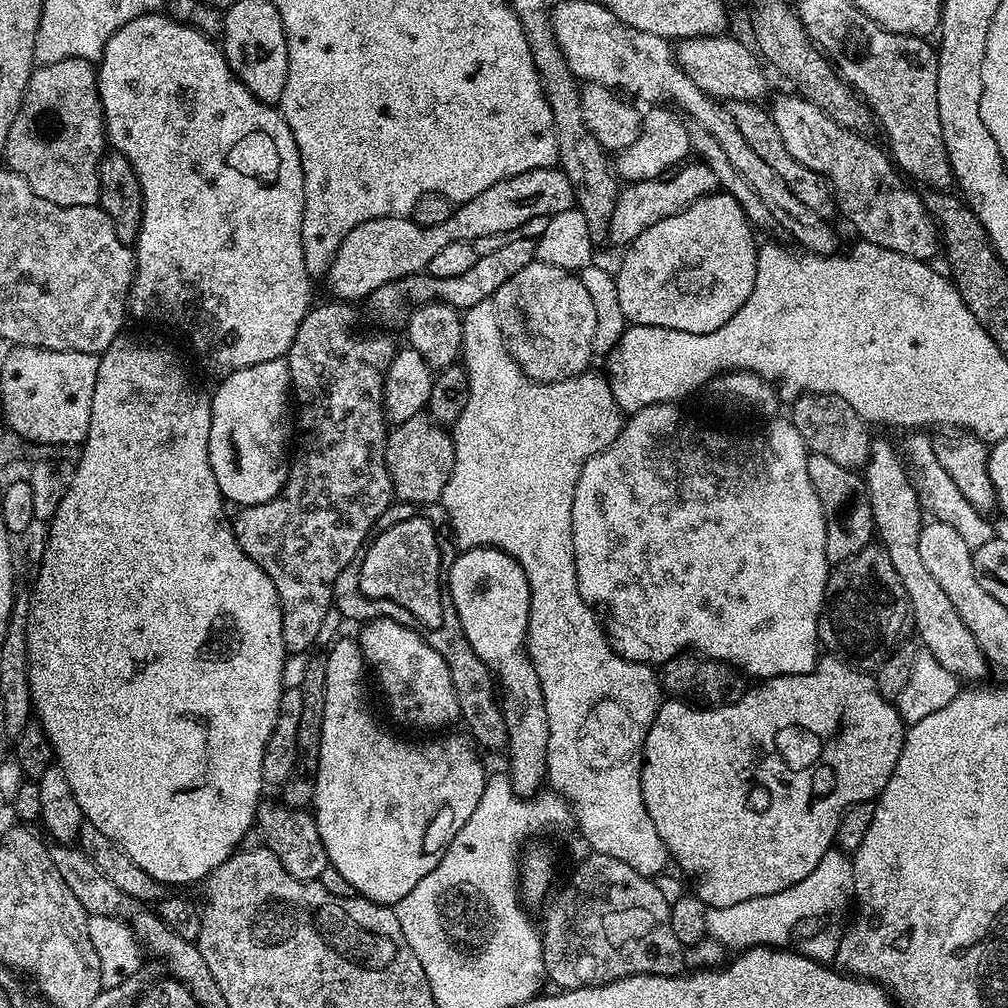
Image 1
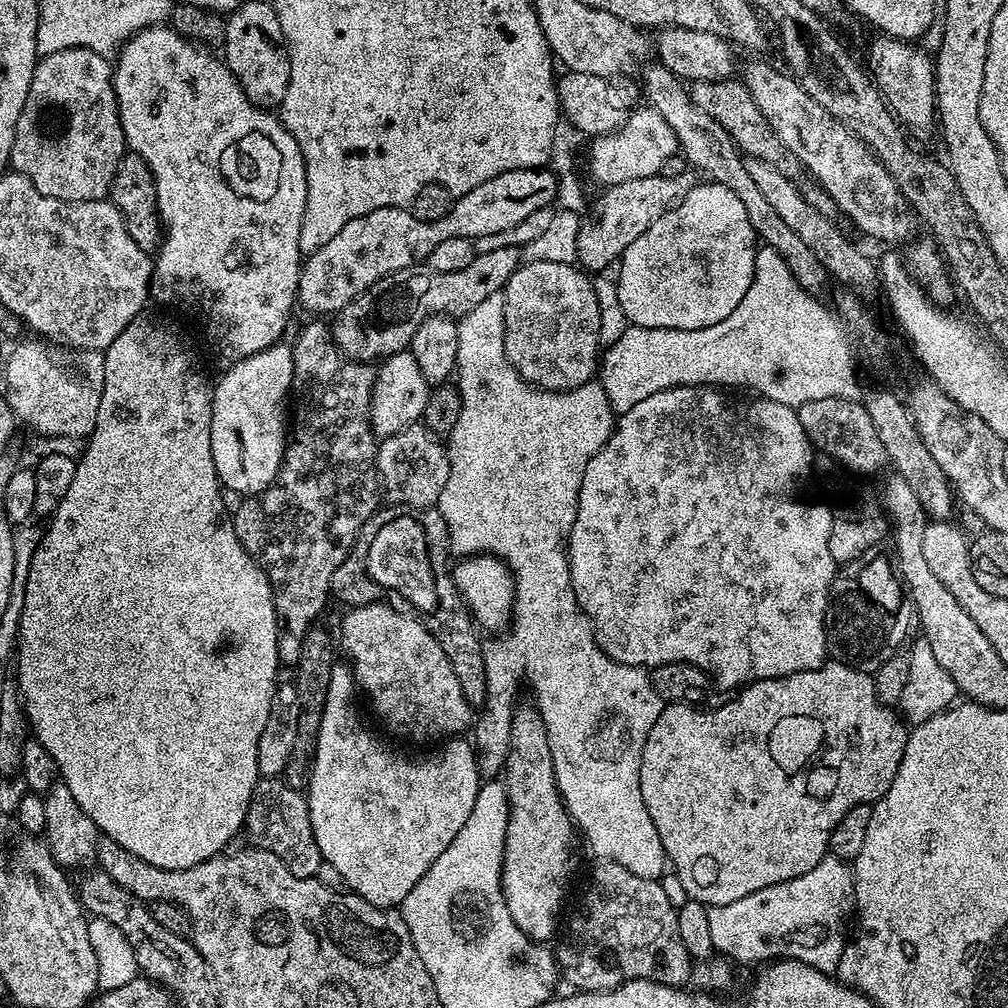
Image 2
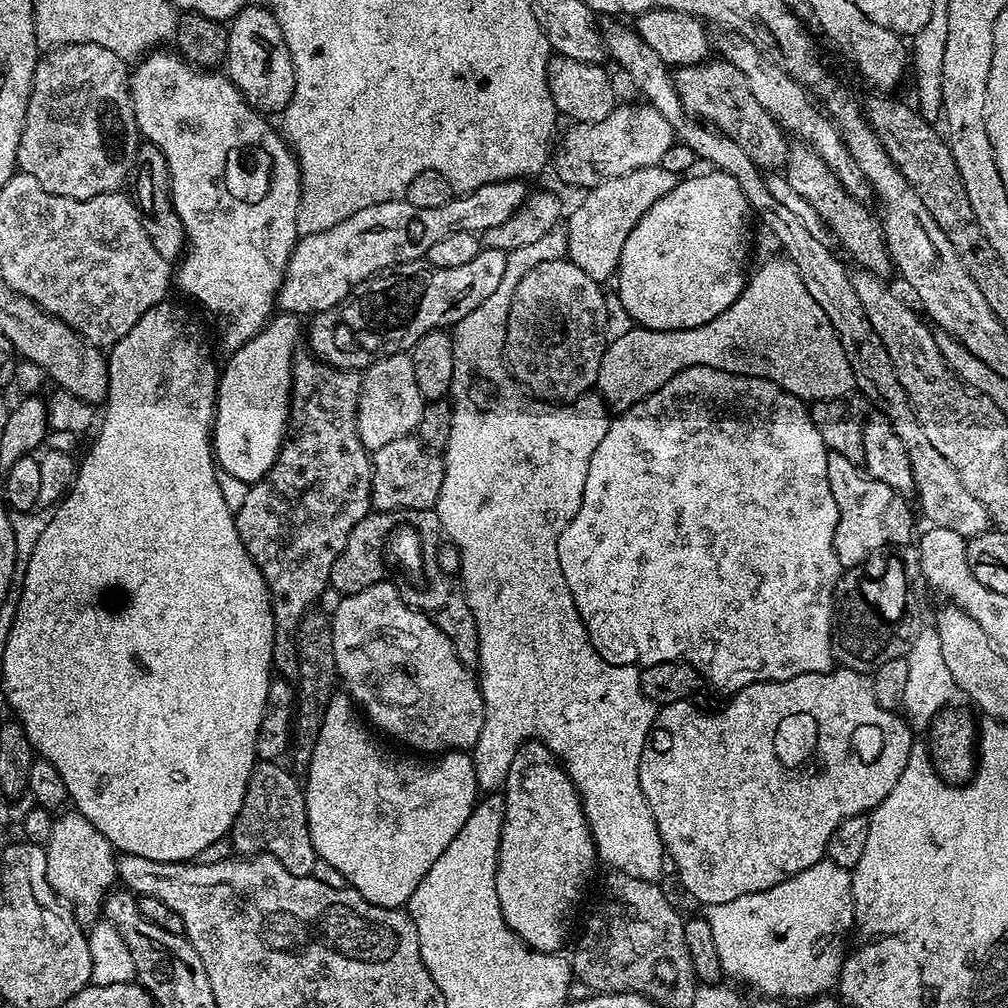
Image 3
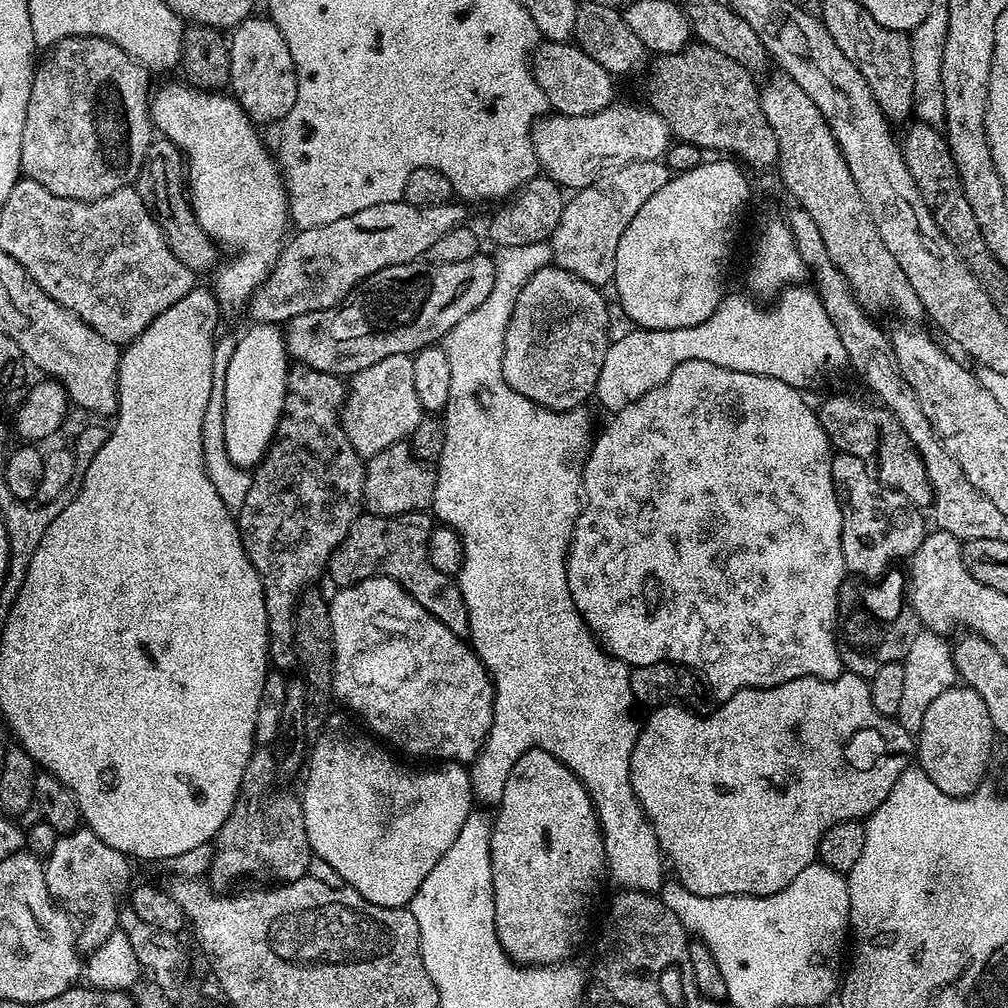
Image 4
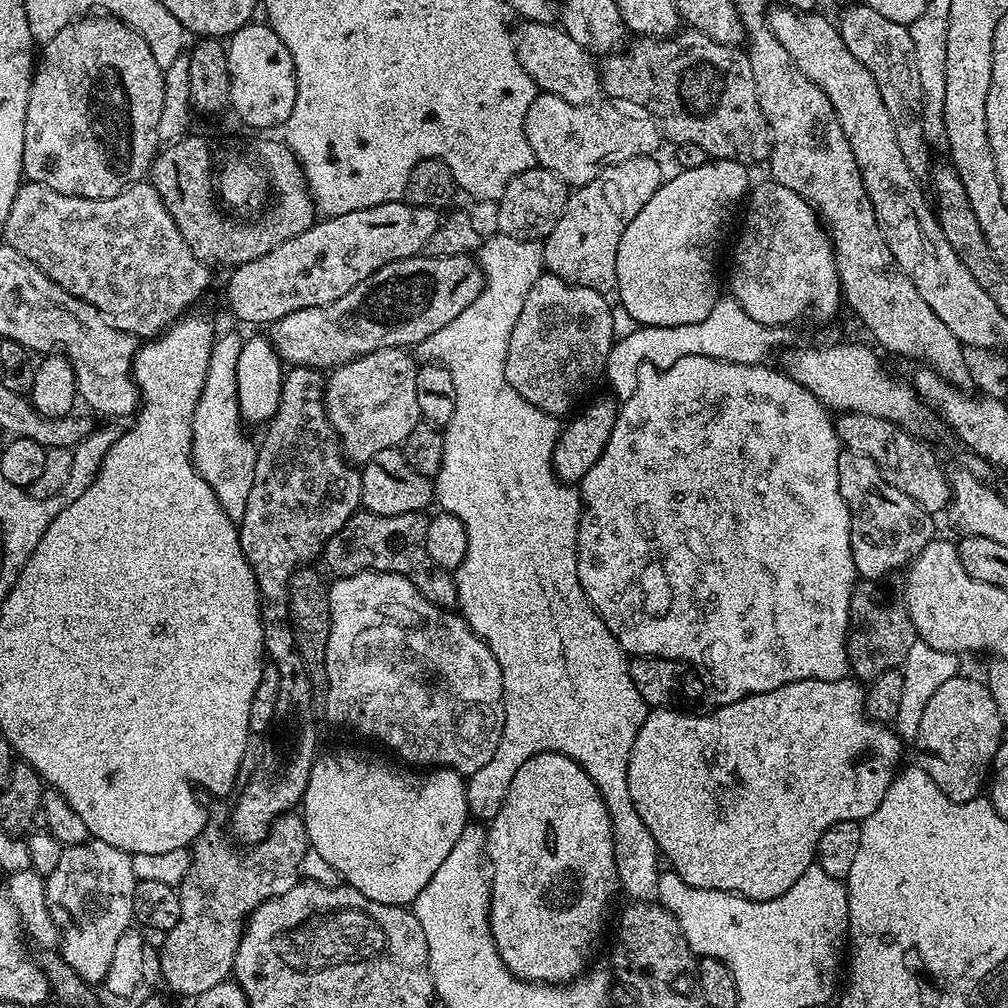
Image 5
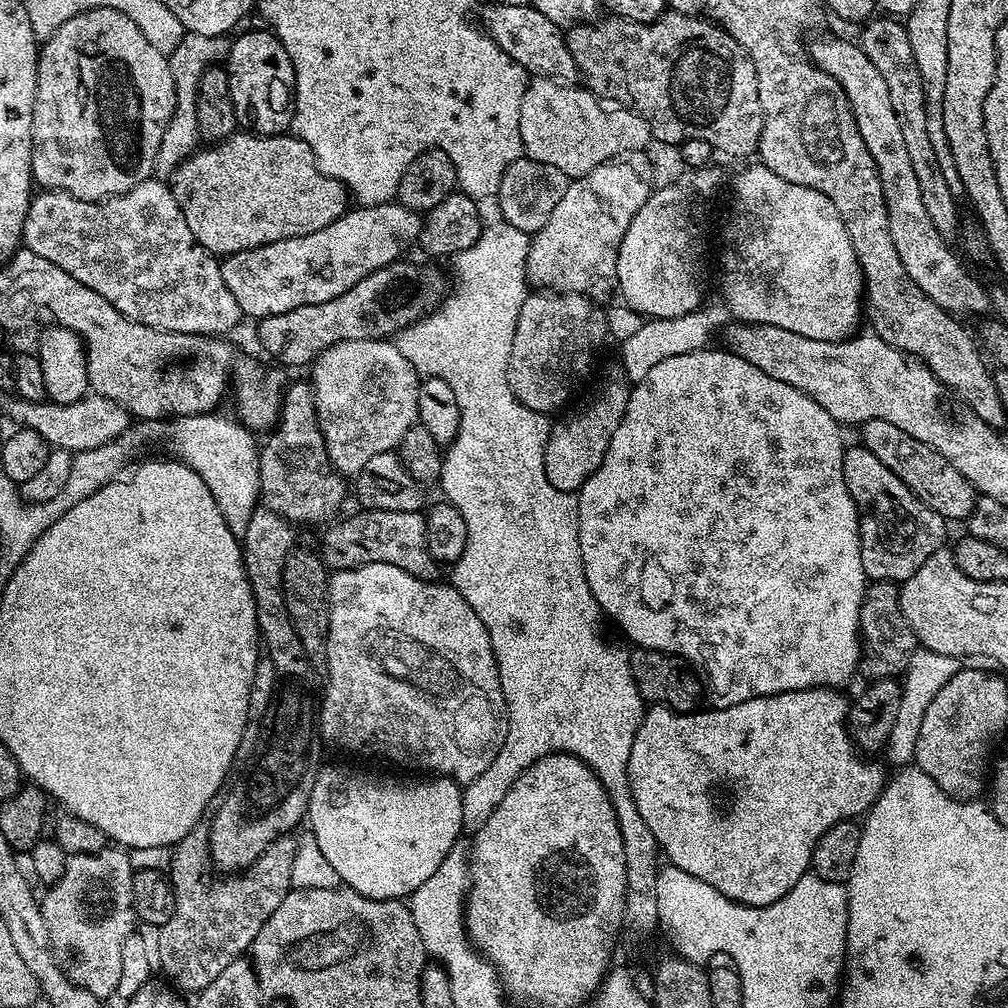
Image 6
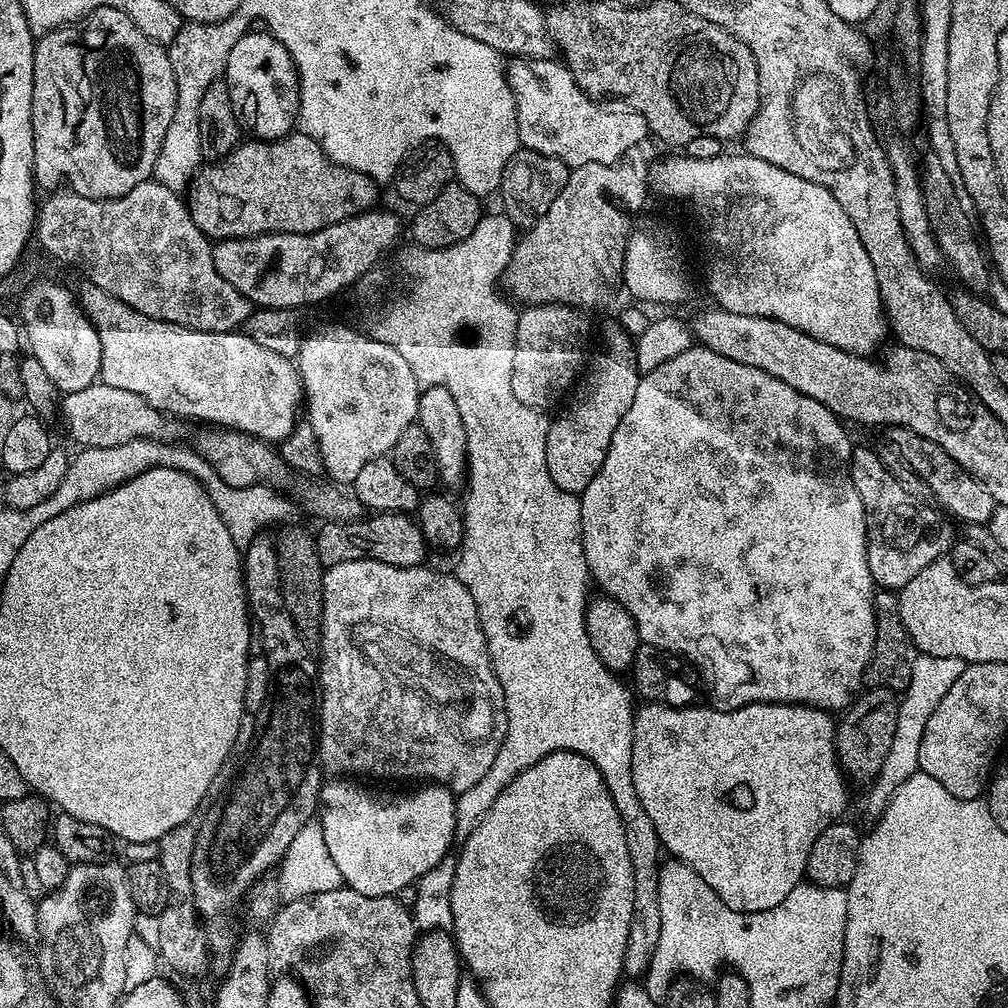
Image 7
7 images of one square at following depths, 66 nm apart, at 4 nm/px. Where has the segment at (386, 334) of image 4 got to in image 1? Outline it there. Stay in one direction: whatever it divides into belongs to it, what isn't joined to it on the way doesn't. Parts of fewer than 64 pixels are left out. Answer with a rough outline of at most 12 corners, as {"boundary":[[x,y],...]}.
{"boundary":[[517,235],[458,278],[403,276],[367,297],[381,329],[403,329],[415,305],[457,310],[493,299],[535,260]]}

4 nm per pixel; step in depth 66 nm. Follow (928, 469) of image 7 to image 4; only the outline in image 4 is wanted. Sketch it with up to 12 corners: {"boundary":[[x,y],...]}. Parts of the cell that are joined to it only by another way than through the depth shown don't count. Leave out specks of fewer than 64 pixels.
{"boundary":[[879,403],[818,404],[836,452],[876,459],[874,474],[924,510],[922,458]]}

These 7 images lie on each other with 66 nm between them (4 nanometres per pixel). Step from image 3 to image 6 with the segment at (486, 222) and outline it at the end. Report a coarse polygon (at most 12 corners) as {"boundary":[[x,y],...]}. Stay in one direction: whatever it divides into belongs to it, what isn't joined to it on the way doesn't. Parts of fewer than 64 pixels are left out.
{"boundary":[[356,206],[223,257],[245,317],[330,302],[419,241],[421,213]]}

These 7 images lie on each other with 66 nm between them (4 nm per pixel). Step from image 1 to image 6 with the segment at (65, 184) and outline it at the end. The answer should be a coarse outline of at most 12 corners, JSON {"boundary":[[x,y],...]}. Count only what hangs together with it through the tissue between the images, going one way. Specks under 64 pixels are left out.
{"boundary":[[118,10],[36,58],[32,178],[79,200],[153,175],[176,91]]}

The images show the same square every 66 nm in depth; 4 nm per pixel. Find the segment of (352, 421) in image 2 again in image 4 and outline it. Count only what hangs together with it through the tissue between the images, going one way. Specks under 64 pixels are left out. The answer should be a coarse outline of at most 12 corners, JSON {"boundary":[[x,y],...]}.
{"boundary":[[293,363],[238,509],[268,654],[295,669],[308,564],[364,508],[341,377]]}

